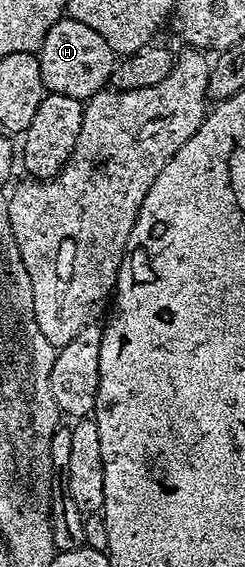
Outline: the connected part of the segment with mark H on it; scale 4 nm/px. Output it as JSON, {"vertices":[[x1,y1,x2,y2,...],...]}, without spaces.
{"vertices":[[62,16,55,24,51,24,36,56,41,79,46,91,51,94,88,100,93,94,106,89,113,76,115,55,107,40,103,40,95,28,87,28,87,24,79,24,79,20,68,16]]}

